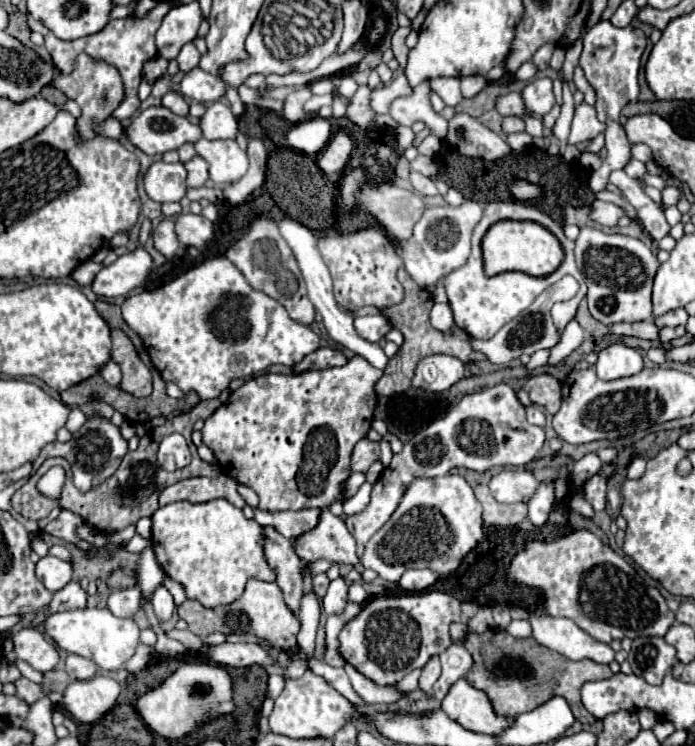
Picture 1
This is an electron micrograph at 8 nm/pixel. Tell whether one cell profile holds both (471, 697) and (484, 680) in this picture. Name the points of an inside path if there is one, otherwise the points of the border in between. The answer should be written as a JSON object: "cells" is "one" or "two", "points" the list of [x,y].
{"cells":"two","points":[[467,679],[475,688],[484,690],[487,693],[497,714],[515,717]]}

